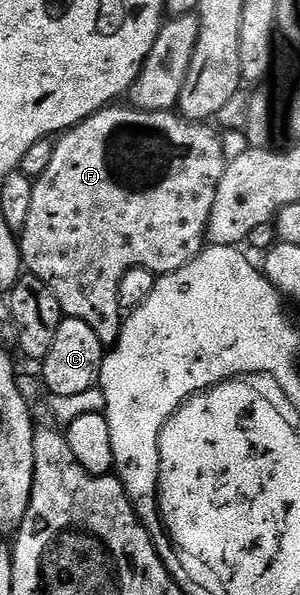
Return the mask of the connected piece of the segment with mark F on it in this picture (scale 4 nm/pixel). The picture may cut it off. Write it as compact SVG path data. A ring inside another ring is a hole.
M109 105L104 110L97 111L76 127L69 127L55 140L54 157L50 157L46 173L42 173L32 184L34 197L30 197L30 214L26 216L24 230L18 235L25 272L38 277L38 281L47 283L54 297L58 297L61 312L69 319L86 321L86 325L90 325L90 329L94 329L94 333L98 333L98 337L106 345L115 344L120 335L122 312L118 305L118 281L122 281L122 277L130 269L141 267L160 275L168 275L182 269L182 265L186 265L204 250L210 209L214 209L214 193L218 193L218 181L222 181L226 166L221 136L216 131L212 132L207 122L185 119L175 110L138 111L131 105L120 106Z

